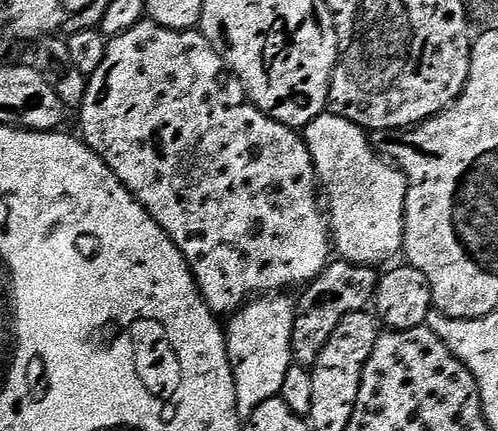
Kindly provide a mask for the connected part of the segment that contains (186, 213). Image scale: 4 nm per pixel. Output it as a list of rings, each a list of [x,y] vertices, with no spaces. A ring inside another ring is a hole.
[[[148,18],[136,24],[119,36],[108,41],[103,66],[88,77],[85,85],[85,99],[79,105],[81,111],[81,132],[84,143],[92,152],[104,160],[105,165],[123,182],[125,189],[145,207],[145,211],[155,218],[155,222],[175,242],[175,246],[189,263],[193,278],[197,281],[197,291],[209,305],[214,314],[232,313],[240,309],[254,294],[265,294],[265,284],[281,284],[285,288],[285,280],[293,280],[293,276],[309,276],[313,268],[317,268],[317,260],[326,263],[330,259],[331,240],[327,235],[327,220],[317,209],[317,192],[319,181],[312,156],[308,152],[300,131],[289,128],[279,121],[271,119],[265,112],[259,111],[245,93],[238,76],[230,74],[225,67],[225,60],[207,42],[200,31],[190,30],[176,32],[170,28],[159,26]],[[261,252],[273,252],[273,264],[265,260],[261,264]]]

